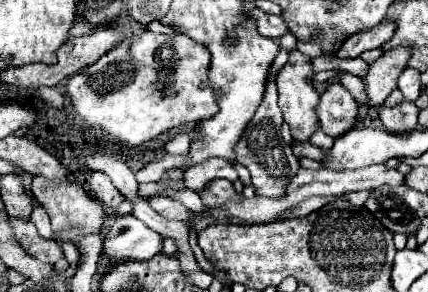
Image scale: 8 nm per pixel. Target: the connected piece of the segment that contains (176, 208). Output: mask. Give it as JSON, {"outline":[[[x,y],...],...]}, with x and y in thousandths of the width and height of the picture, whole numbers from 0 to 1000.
{"outline":[[[350,675],[346,688],[360,709],[360,723],[369,723],[388,750],[416,750],[416,757],[444,750],[444,723],[416,688],[402,688],[393,675]]]}

